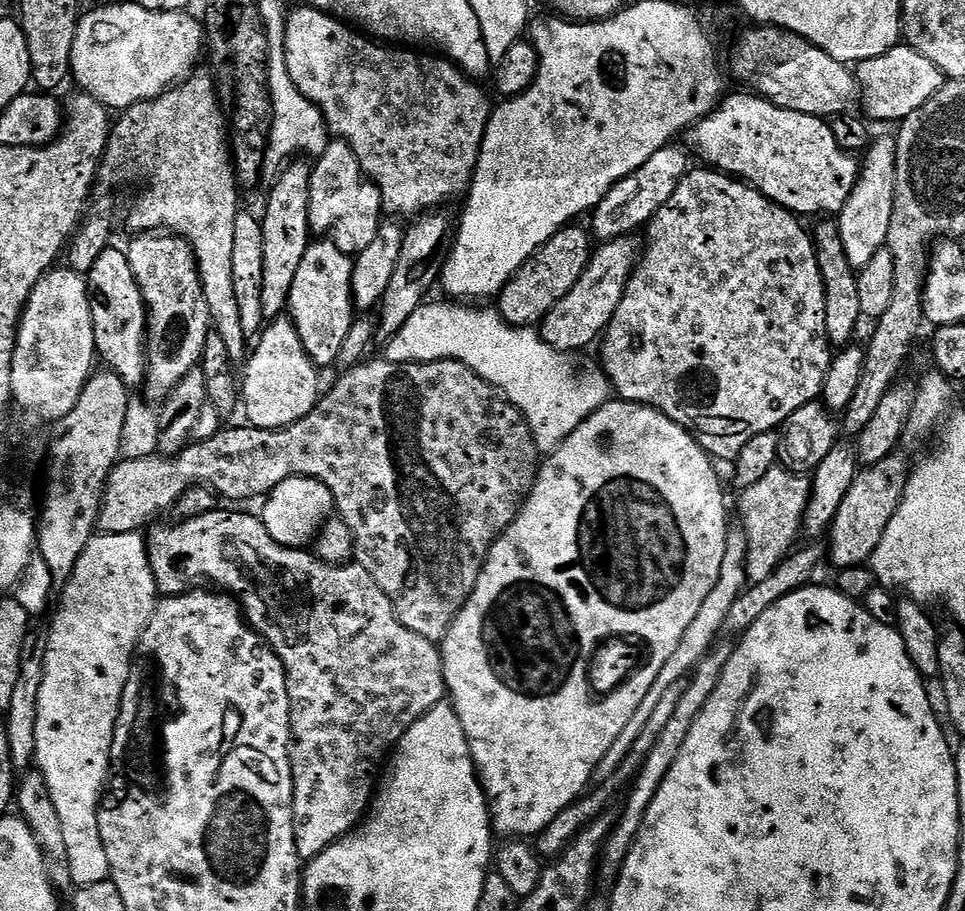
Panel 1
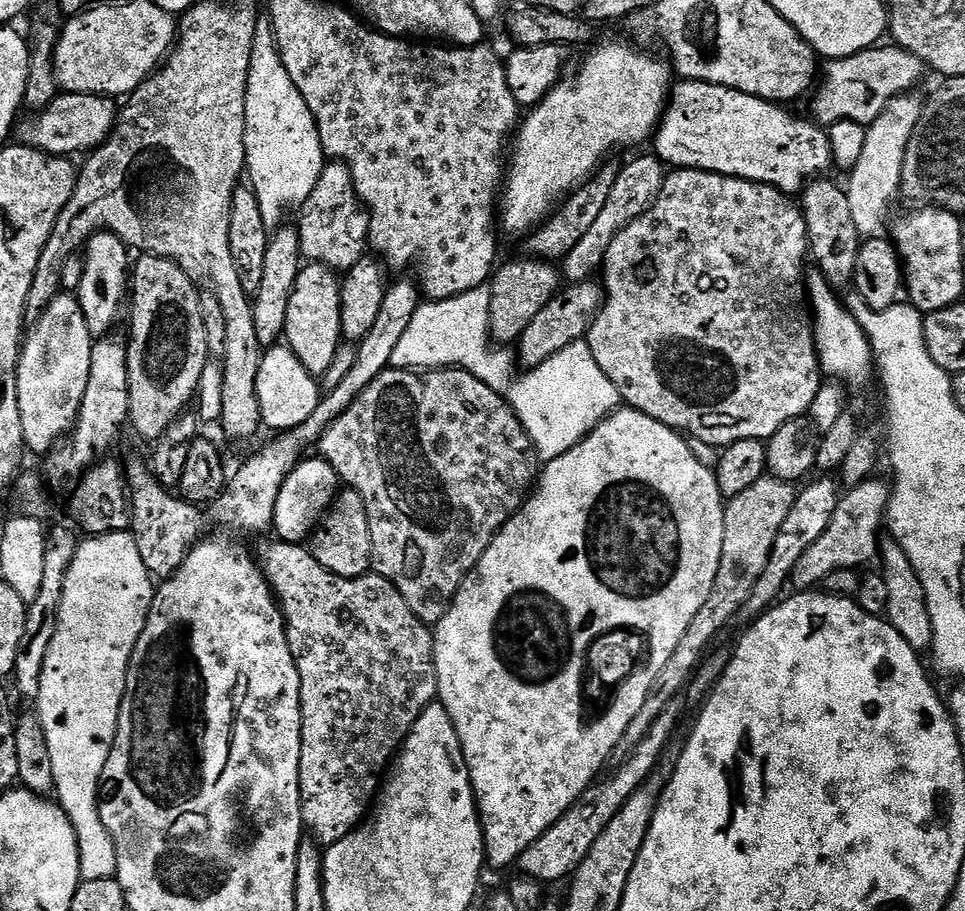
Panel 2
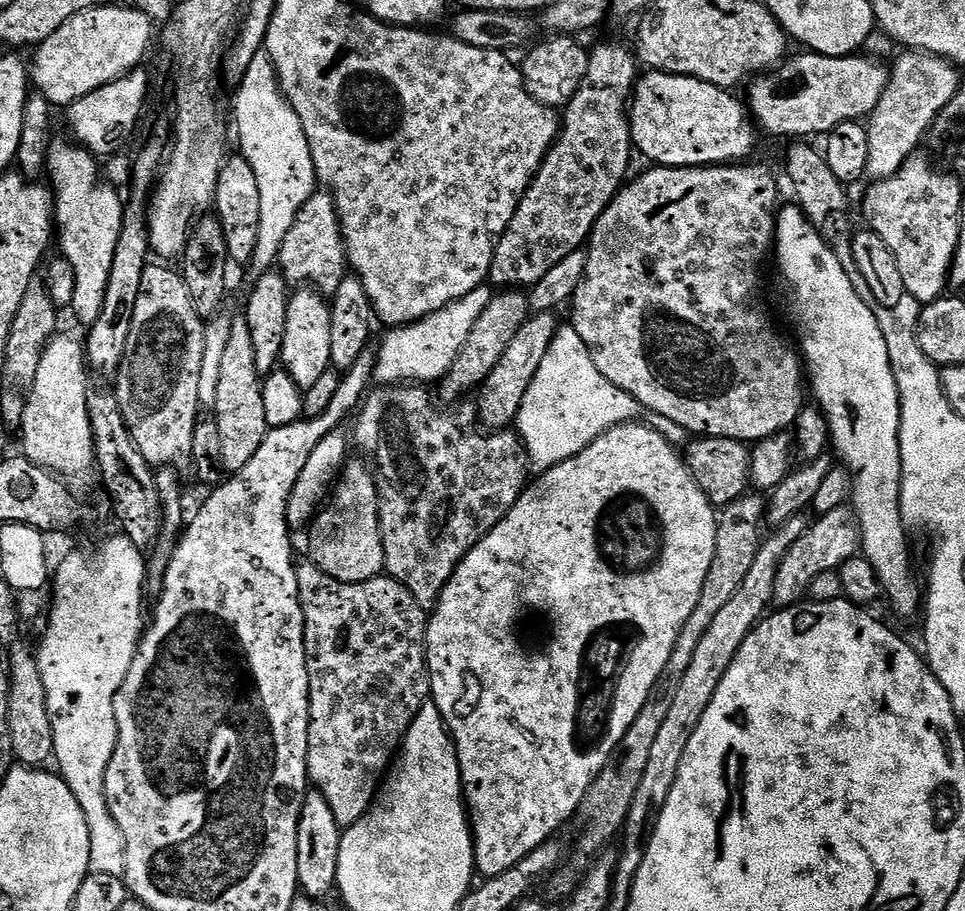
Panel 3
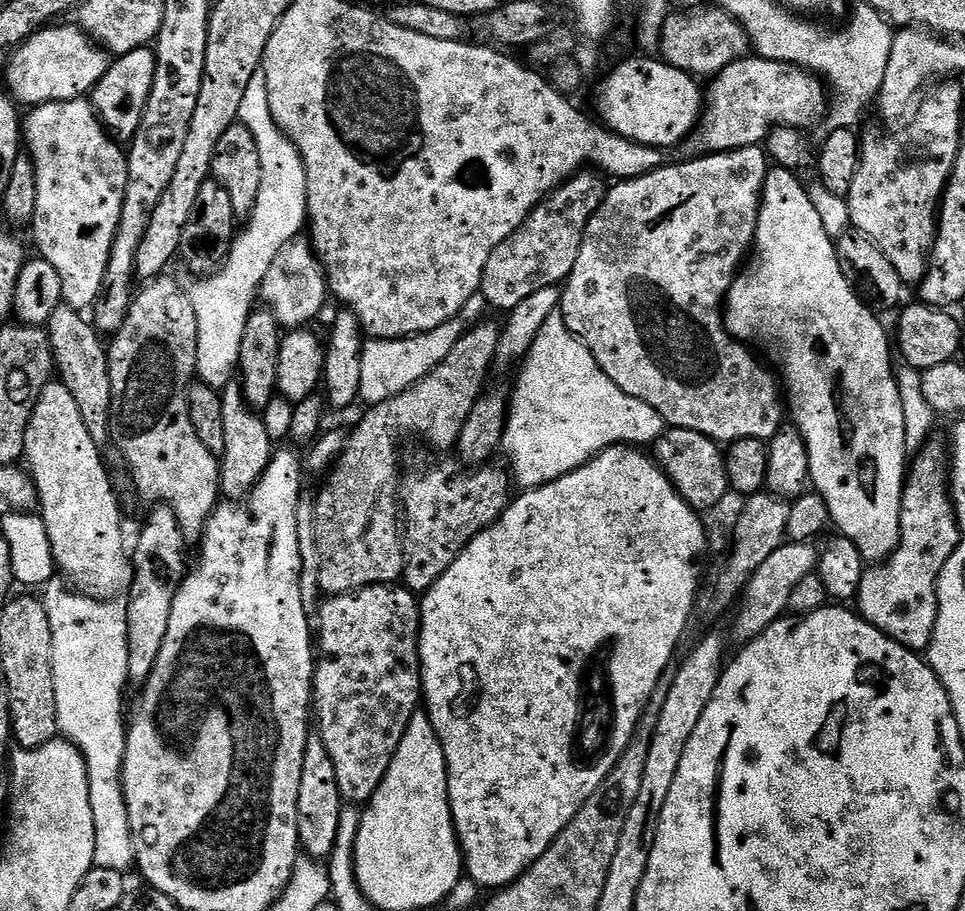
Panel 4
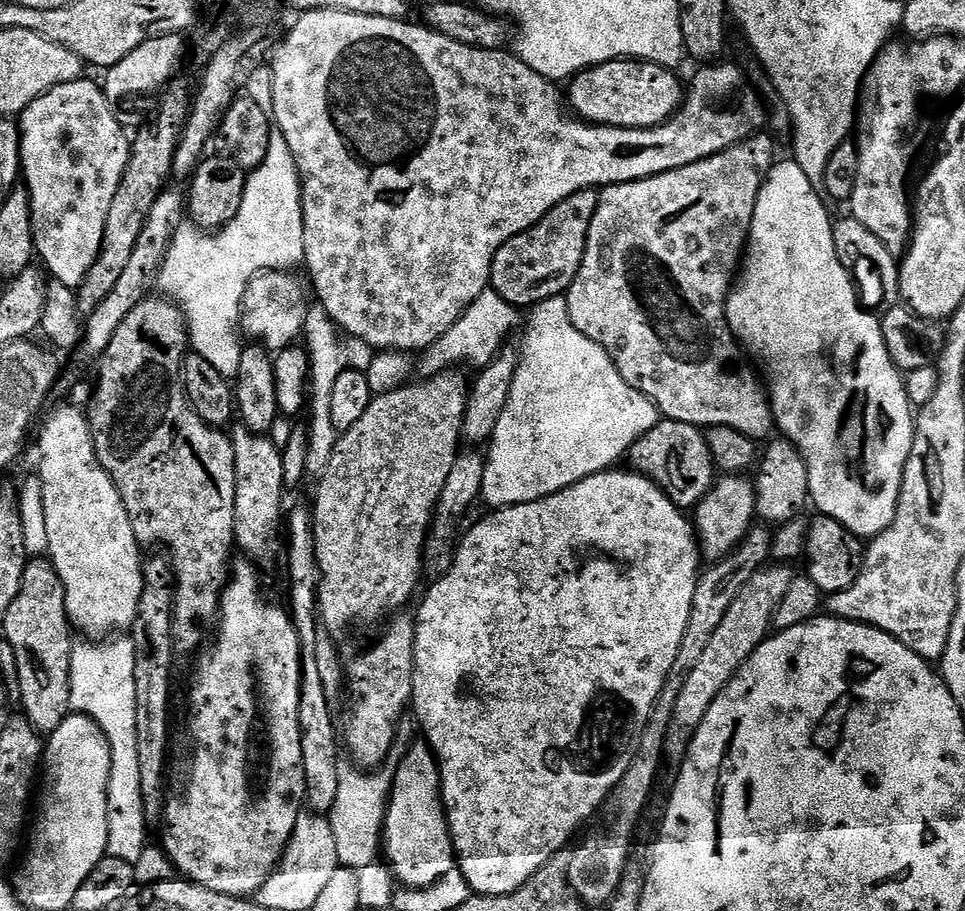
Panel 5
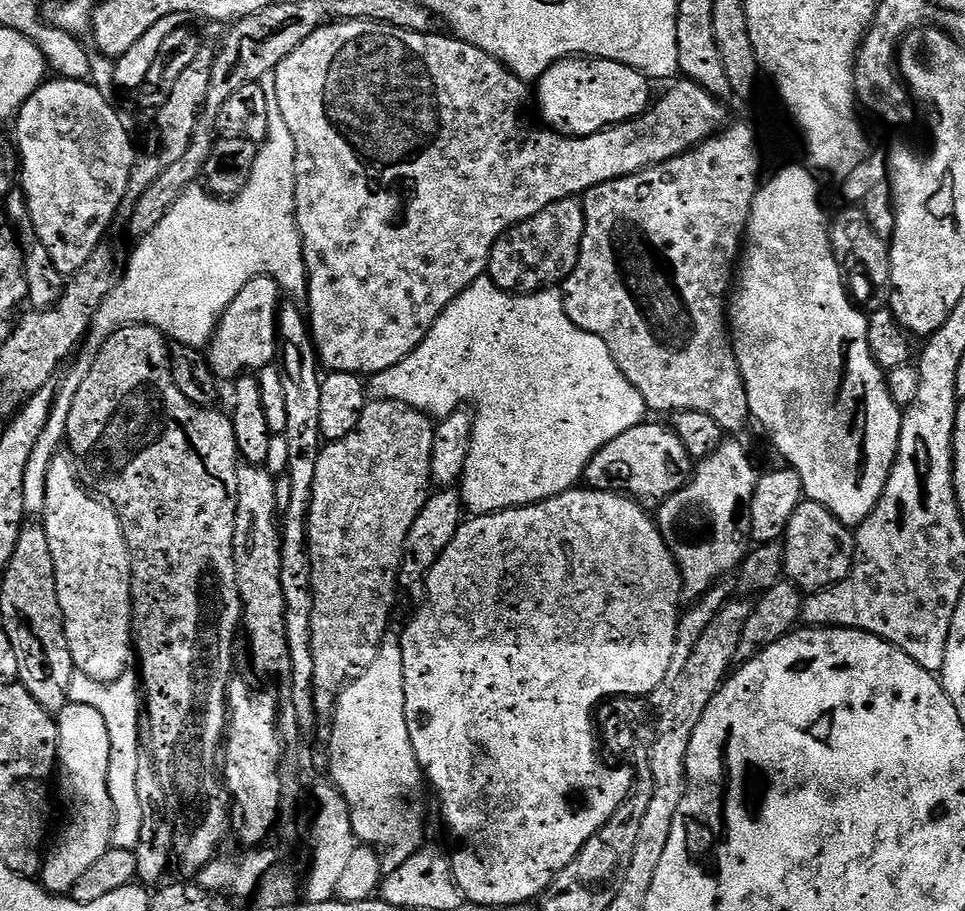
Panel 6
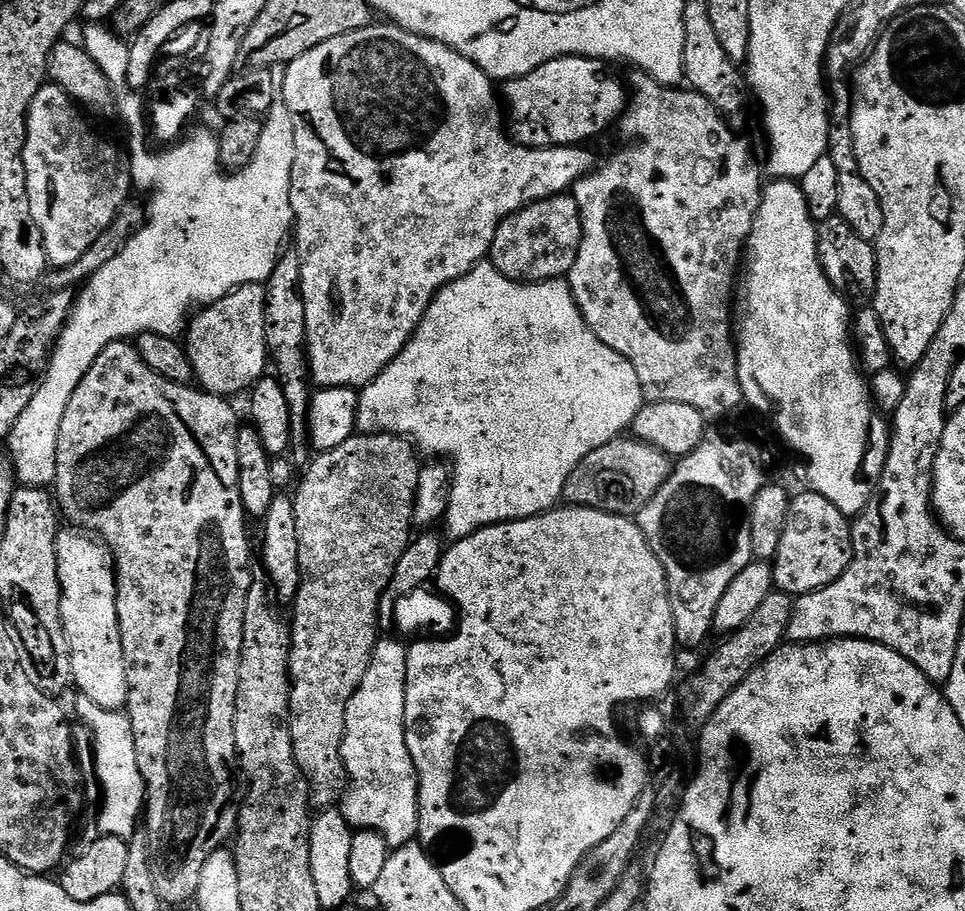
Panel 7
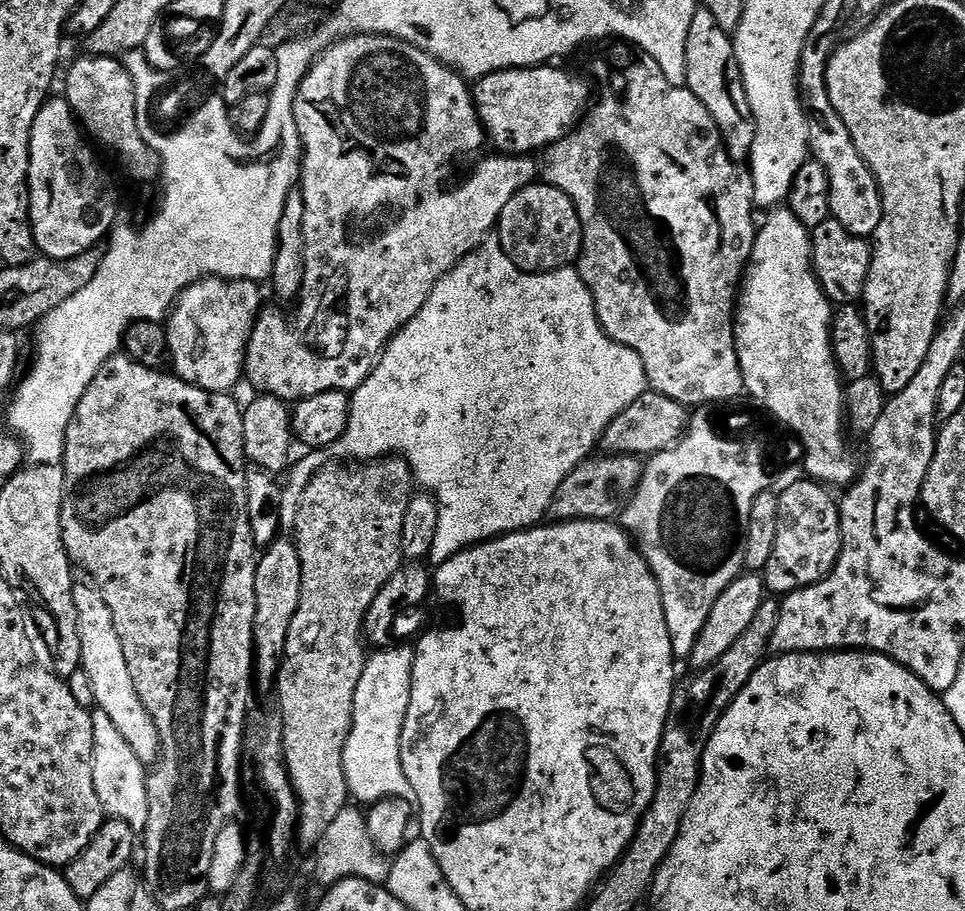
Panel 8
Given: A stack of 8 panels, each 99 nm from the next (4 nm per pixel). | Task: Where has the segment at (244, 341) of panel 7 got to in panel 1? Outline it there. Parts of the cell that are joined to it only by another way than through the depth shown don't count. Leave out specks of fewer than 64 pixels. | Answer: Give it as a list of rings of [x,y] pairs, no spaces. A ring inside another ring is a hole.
[[[333,139],[328,143],[323,154],[315,157],[311,170],[312,178],[308,197],[310,198],[310,226],[313,233],[320,238],[329,236],[338,246],[338,250],[342,250],[342,254],[354,258],[359,252],[366,250],[366,246],[370,246],[370,242],[374,242],[374,238],[378,238],[378,230],[384,212],[384,203],[380,192],[376,189],[375,184],[365,179],[364,171],[354,150],[345,140]]]

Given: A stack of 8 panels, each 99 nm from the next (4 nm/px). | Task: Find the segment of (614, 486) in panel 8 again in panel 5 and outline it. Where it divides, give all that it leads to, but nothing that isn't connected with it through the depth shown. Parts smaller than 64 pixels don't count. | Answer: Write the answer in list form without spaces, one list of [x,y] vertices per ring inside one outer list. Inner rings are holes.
[[[662,418],[649,432],[642,434],[642,438],[632,443],[626,460],[632,463],[629,464],[631,471],[655,482],[681,510],[695,509],[700,497],[718,476],[718,469],[712,463],[712,455],[707,450],[701,429],[677,420]]]

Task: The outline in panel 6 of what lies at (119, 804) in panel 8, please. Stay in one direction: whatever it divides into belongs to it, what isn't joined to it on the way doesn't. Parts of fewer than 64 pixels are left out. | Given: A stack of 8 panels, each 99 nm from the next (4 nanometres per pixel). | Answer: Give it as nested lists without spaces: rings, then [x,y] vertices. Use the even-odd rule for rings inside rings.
[[[73,671],[70,678],[68,699],[73,704],[94,706],[110,730],[110,769],[107,771],[107,784],[114,798],[120,793],[134,794],[137,791],[138,762],[142,755],[142,688],[137,677],[132,674],[119,676],[114,682],[103,684],[94,682],[86,674]]]

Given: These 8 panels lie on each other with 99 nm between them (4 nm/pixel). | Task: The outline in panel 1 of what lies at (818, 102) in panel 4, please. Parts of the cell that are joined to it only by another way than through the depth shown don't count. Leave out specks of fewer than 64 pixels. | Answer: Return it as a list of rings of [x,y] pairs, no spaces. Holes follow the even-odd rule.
[[[907,42],[897,44],[878,58],[860,61],[854,71],[860,84],[860,104],[865,112],[863,115],[869,121],[905,120],[914,114],[914,110],[922,110],[922,106],[926,106],[926,102],[930,102],[930,98],[934,98],[934,94],[938,94],[946,83],[944,71],[934,66],[926,54],[918,54],[918,50],[914,50]]]

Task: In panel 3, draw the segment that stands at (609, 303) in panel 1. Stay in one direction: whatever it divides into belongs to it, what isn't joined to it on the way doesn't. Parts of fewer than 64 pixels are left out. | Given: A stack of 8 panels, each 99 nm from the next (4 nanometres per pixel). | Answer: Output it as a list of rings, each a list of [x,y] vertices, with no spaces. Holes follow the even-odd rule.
[[[537,312],[529,317],[514,334],[510,346],[498,358],[498,366],[490,370],[488,377],[478,389],[475,397],[476,415],[479,423],[487,431],[502,432],[515,425],[522,398],[526,398],[526,390],[530,390],[530,382],[534,382],[534,374],[538,374],[538,366],[542,366],[542,358],[546,358],[546,350],[550,350],[550,342],[554,342],[556,331],[562,326],[556,312]],[[480,396],[480,397],[479,397]]]

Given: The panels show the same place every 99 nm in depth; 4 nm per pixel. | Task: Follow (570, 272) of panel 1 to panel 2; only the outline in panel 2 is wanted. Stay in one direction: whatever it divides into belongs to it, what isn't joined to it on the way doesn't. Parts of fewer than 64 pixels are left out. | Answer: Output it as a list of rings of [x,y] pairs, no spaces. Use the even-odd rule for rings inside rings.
[[[535,258],[523,259],[501,263],[490,277],[489,330],[491,339],[500,346],[515,345],[538,310],[542,310],[542,306],[546,306],[546,302],[550,302],[550,298],[562,287],[562,276],[555,263]]]

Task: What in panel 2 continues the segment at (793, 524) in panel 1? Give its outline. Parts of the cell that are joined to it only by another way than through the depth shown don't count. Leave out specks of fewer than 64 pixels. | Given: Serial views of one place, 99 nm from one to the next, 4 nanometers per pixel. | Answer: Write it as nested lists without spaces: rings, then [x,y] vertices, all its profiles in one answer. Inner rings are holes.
[[[766,474],[754,482],[754,486],[742,490],[742,494],[731,497],[725,503],[722,562],[718,566],[718,578],[714,578],[714,590],[710,590],[710,598],[706,598],[702,610],[698,610],[690,626],[686,626],[686,634],[682,634],[682,642],[678,642],[674,655],[667,660],[666,666],[662,666],[662,670],[658,670],[658,678],[654,678],[654,686],[650,686],[650,694],[646,694],[646,703],[642,705],[642,710],[638,710],[638,714],[634,714],[634,722],[626,726],[626,734],[622,734],[611,754],[613,761],[623,760],[643,742],[654,718],[658,718],[658,714],[662,714],[662,710],[666,710],[666,706],[677,699],[676,691],[683,684],[685,687],[692,678],[712,638],[720,628],[743,613],[744,604],[754,590],[754,582],[762,578],[762,570],[766,570],[766,562],[770,562],[770,550],[774,550],[778,530],[782,530],[782,522],[786,522],[786,514],[790,514],[790,506],[794,506],[797,491],[795,483]]]

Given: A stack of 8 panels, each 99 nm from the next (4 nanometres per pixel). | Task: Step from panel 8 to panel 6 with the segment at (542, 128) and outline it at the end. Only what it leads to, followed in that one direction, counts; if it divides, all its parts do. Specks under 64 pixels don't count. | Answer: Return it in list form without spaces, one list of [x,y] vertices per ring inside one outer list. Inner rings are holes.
[[[569,58],[540,73],[534,84],[534,104],[540,107],[540,116],[545,120],[541,121],[551,131],[559,132],[561,136],[589,136],[603,132],[605,128],[615,128],[617,124],[629,123],[648,111],[654,100],[651,86],[649,77],[644,73],[617,60]]]

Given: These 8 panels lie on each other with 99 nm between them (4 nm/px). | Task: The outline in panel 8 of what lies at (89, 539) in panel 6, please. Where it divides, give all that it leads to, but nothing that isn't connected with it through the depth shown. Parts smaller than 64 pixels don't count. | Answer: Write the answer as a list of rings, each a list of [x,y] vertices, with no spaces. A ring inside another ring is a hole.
[[[77,583],[72,589],[76,607],[76,625],[80,639],[80,668],[88,675],[88,684],[92,687],[92,696],[96,699],[95,707],[110,717],[118,734],[126,738],[130,750],[146,766],[156,763],[160,757],[160,739],[152,715],[142,706],[138,690],[134,690],[134,678],[130,678],[130,666],[126,666],[126,654],[122,654],[122,644],[114,630],[109,607],[102,594],[91,583]]]

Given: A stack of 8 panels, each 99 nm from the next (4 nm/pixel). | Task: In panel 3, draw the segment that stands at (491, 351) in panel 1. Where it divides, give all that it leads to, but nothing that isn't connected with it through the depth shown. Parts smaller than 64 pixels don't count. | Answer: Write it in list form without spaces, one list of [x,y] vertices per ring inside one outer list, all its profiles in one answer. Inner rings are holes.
[[[480,285],[458,302],[451,303],[416,323],[389,329],[380,348],[377,347],[376,350],[373,381],[380,386],[401,383],[431,384],[434,380],[441,381],[457,360],[474,323],[478,322],[479,315],[486,310],[493,294],[491,285]],[[561,326],[556,331],[554,342],[550,342],[550,350],[546,350],[546,358],[542,358],[542,366],[538,366],[538,374],[534,374],[534,382],[530,382],[530,390],[526,390],[526,398],[522,398],[515,427],[524,442],[524,448],[528,451],[531,467],[543,470],[574,458],[574,454],[586,450],[586,446],[590,446],[590,442],[594,442],[602,433],[619,424],[639,421],[640,415],[640,403],[630,398],[626,390],[618,390],[618,386],[611,384],[600,373],[598,366],[594,366],[590,350],[586,350],[586,342],[578,338],[578,330],[571,326]]]

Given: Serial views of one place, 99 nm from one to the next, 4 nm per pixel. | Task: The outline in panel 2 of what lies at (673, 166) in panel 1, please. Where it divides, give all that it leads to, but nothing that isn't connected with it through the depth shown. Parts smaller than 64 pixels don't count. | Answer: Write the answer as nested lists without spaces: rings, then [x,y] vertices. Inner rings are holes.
[[[655,154],[636,156],[625,168],[621,167],[617,171],[614,190],[610,190],[610,198],[606,198],[606,206],[602,206],[598,218],[591,224],[590,230],[586,230],[584,237],[578,241],[578,246],[574,246],[574,250],[570,250],[570,254],[564,256],[562,276],[568,284],[580,284],[601,271],[610,242],[614,242],[614,238],[620,231],[630,226],[634,218],[641,216],[652,205],[652,201],[662,190],[665,175],[665,165],[660,163]]]

